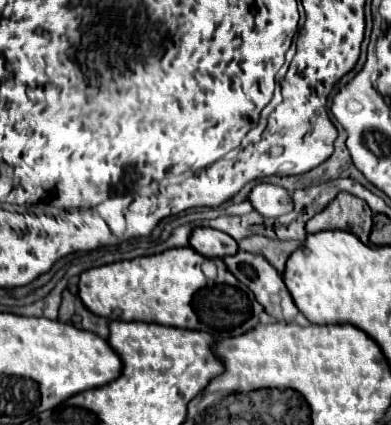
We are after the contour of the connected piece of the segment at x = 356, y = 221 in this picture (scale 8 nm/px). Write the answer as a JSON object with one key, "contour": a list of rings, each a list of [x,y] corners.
{"contour":[[[339,193],[321,213],[307,221],[307,233],[319,233],[325,229],[351,231],[363,243],[369,243],[371,209],[363,199],[351,193]]]}

